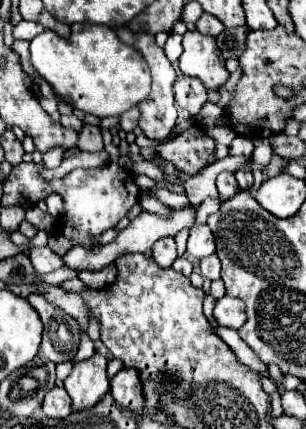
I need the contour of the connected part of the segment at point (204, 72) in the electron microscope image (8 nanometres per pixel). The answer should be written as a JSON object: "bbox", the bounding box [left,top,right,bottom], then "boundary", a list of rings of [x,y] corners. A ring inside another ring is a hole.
{"bbox":[180,31,230,89],"boundary":[[[186,31],[182,45],[184,53],[180,55],[180,71],[184,75],[198,77],[206,89],[220,89],[228,81],[230,73],[224,67],[222,53],[212,35]]]}

